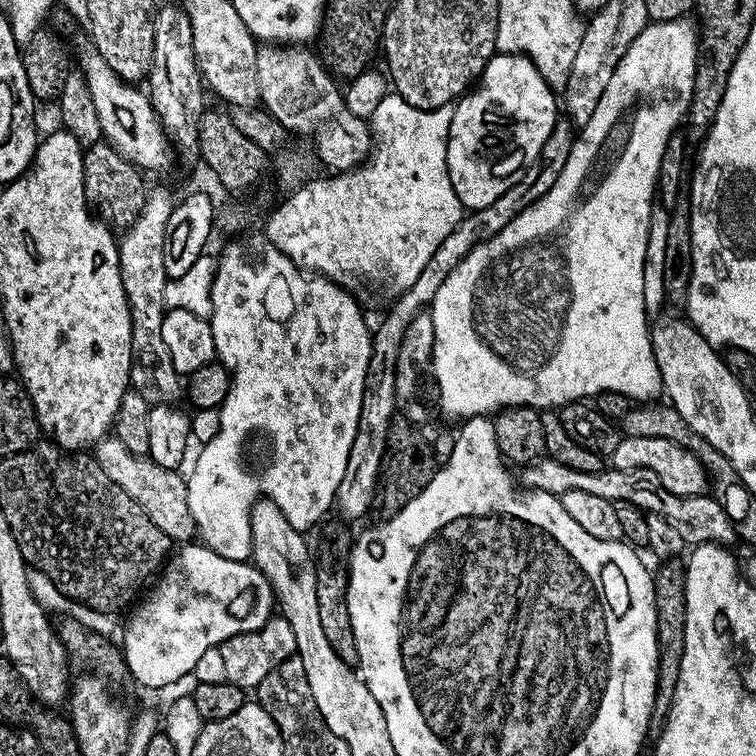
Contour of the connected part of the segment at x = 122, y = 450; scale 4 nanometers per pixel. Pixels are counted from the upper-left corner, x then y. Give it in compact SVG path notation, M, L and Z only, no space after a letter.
M104 438L94 451L94 459L112 482L118 482L133 502L148 515L169 538L169 541L188 542L197 535L198 529L188 509L188 481L174 468L163 468L155 464L148 456L135 456L115 438Z

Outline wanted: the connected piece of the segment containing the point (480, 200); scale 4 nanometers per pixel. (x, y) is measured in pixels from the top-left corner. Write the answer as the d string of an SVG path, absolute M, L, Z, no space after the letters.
M523 54L493 56L475 88L455 101L446 146L446 166L454 194L468 210L490 206L494 198L502 198L528 173L558 119L557 93Z

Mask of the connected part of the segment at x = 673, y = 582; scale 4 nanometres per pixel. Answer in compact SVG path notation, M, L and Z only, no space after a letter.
M676 562L661 563L660 569L654 572L654 610L656 611L656 637L658 638L658 674L656 675L656 701L652 711L653 733L659 734L664 729L664 721L674 698L674 690L678 686L678 670L682 670L682 650L686 650L686 586L684 585L684 568Z

